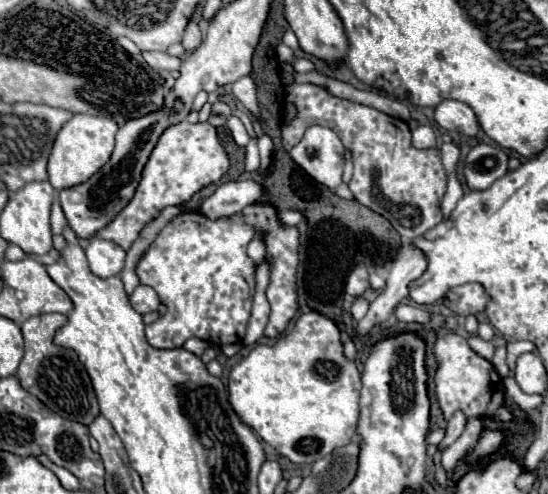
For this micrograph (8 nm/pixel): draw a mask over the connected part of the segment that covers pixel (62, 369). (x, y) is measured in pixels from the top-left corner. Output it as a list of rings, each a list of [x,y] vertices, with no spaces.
[[[42,314],[42,316],[28,318],[20,326],[22,334],[24,334],[26,352],[18,366],[16,376],[20,378],[22,388],[28,390],[30,394],[34,394],[44,406],[48,406],[56,414],[62,414],[64,418],[90,426],[90,422],[94,422],[94,418],[100,416],[98,398],[94,394],[86,368],[78,360],[78,354],[74,354],[74,350],[70,350],[70,348],[54,344],[54,334],[64,324],[66,324],[64,314]]]

